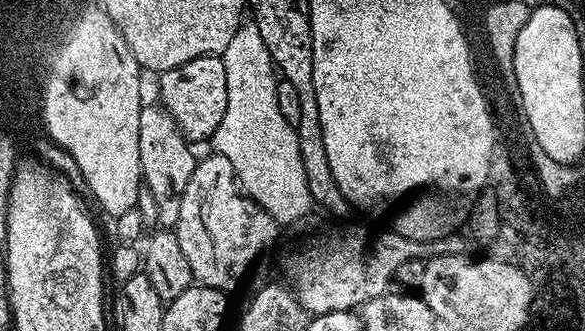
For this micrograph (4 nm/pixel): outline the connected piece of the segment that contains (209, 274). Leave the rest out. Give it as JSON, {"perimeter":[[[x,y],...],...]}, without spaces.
{"perimeter":[[[209,153],[197,160],[194,165],[194,172],[190,177],[186,179],[186,182],[182,184],[180,188],[180,194],[177,196],[176,204],[178,203],[178,220],[172,223],[172,230],[176,233],[176,237],[180,241],[180,249],[184,253],[184,258],[188,261],[188,269],[194,274],[195,280],[203,287],[211,287],[217,291],[224,291],[227,293],[233,293],[246,278],[254,271],[254,266],[262,259],[262,254],[266,251],[266,246],[274,239],[274,230],[276,230],[276,224],[271,215],[267,213],[261,205],[253,203],[250,200],[250,196],[243,193],[238,186],[238,178],[234,176],[234,170],[232,169],[232,161],[228,161],[228,157],[217,153]]]}

